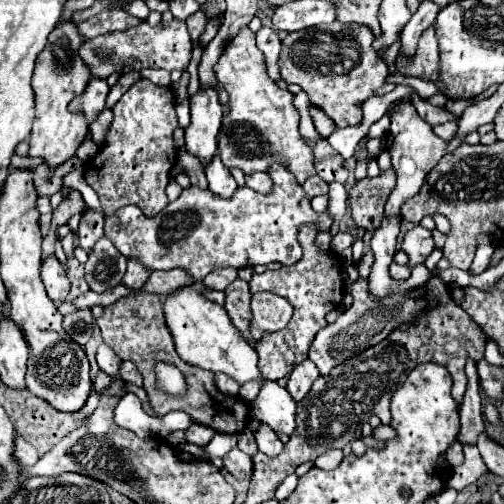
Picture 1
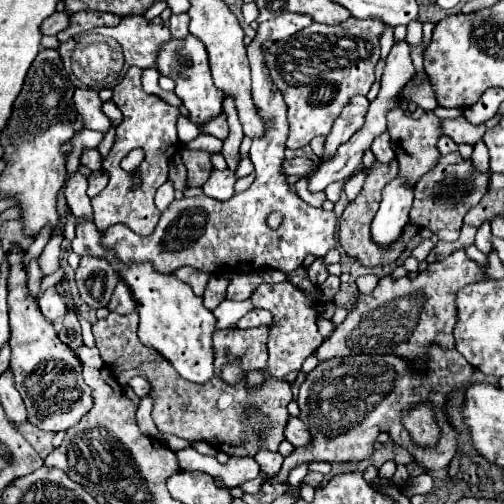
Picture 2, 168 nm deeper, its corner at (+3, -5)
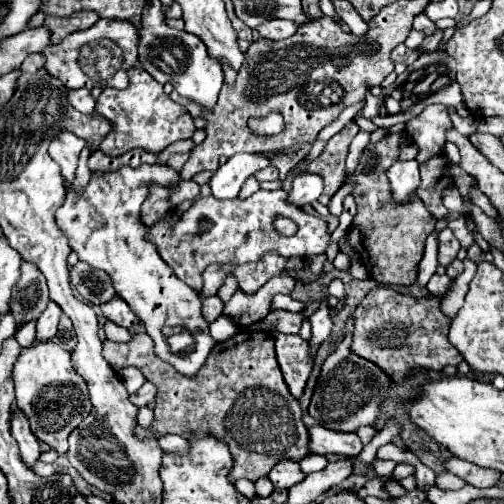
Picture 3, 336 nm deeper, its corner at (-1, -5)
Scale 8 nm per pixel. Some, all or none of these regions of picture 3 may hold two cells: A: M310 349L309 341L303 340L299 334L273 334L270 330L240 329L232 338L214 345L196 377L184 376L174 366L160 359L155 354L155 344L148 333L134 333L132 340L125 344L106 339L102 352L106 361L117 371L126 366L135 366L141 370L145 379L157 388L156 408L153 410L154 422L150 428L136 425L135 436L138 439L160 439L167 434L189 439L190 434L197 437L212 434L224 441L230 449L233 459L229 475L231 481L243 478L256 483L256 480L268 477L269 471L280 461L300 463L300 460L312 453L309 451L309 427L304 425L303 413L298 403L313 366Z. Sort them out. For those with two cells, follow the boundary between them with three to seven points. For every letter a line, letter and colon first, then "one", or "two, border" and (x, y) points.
A: two, border (274, 334), (274, 351), (279, 369), (288, 390), (297, 399)

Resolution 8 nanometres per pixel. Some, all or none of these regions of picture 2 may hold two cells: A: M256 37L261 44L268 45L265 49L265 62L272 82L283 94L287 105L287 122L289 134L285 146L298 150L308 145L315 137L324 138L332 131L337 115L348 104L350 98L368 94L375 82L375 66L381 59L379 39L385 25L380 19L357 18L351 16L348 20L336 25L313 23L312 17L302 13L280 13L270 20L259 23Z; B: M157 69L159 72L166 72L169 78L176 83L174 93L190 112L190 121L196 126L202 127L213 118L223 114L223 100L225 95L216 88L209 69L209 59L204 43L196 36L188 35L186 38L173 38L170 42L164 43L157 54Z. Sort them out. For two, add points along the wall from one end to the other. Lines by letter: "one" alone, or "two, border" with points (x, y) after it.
A: two, border (312, 24), (299, 29), (285, 39), (267, 44)
B: one

